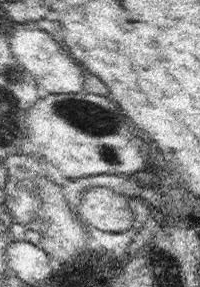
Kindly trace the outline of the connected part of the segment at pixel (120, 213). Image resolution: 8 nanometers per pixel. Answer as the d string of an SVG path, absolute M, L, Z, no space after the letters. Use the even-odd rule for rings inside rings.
M90 187L82 195L79 212L88 228L94 226L102 231L122 234L137 224L128 201L130 197L106 187Z

